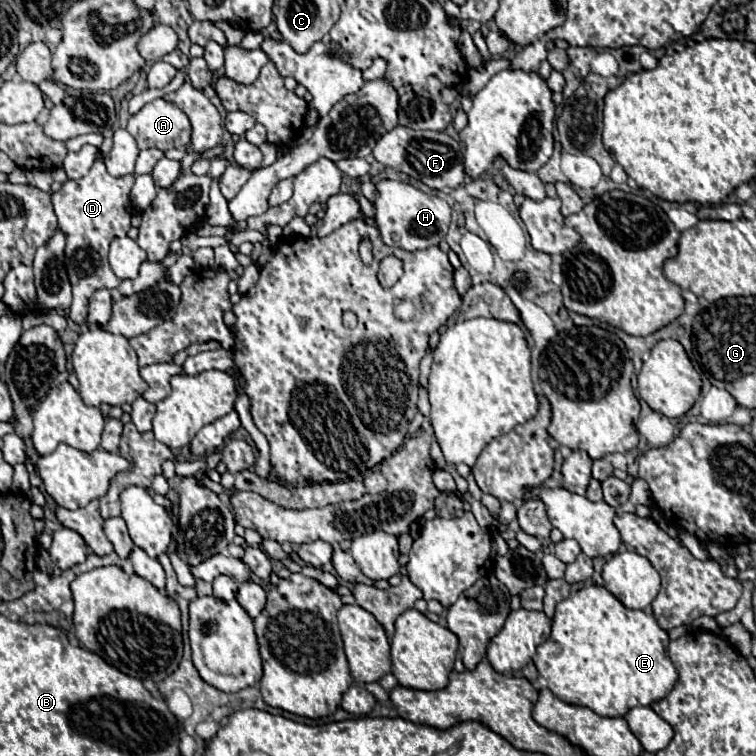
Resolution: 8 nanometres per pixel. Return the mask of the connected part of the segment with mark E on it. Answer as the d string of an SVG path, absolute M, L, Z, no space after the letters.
M586 583L578 593L570 595L566 601L562 601L562 603L556 605L556 615L554 615L554 619L552 619L552 635L550 635L550 639L548 639L546 643L542 643L542 645L538 647L536 657L534 657L534 665L536 665L538 673L548 681L548 689L550 689L558 699L562 699L562 701L566 701L566 703L572 703L572 705L584 705L584 707L588 707L588 709L592 709L594 713L604 715L604 717L624 717L624 715L626 715L630 709L634 709L634 707L652 705L652 703L660 701L662 697L666 697L666 695L672 691L674 683L678 681L678 671L676 671L674 663L672 663L670 657L668 657L668 633L666 633L664 629L660 629L658 621L654 619L654 615L650 615L650 613L646 613L646 611L626 609L606 587L598 587L598 585L594 585L594 583Z

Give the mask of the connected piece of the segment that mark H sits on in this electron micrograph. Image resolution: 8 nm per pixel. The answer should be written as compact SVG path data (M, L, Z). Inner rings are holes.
M384 179L376 187L378 187L378 199L374 203L376 207L374 219L386 245L396 245L406 251L418 251L418 249L438 245L446 237L448 225L452 219L452 209L444 199L436 195L428 195L400 181Z

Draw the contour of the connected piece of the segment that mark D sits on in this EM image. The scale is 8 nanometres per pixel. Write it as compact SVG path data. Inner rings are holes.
M96 161L90 173L78 181L66 181L58 193L52 193L54 213L58 217L58 227L68 235L66 243L66 271L72 283L72 305L70 319L76 325L86 325L88 301L98 287L118 287L120 279L112 273L108 265L108 247L112 239L128 235L130 231L130 189L134 177L112 177L102 161Z

